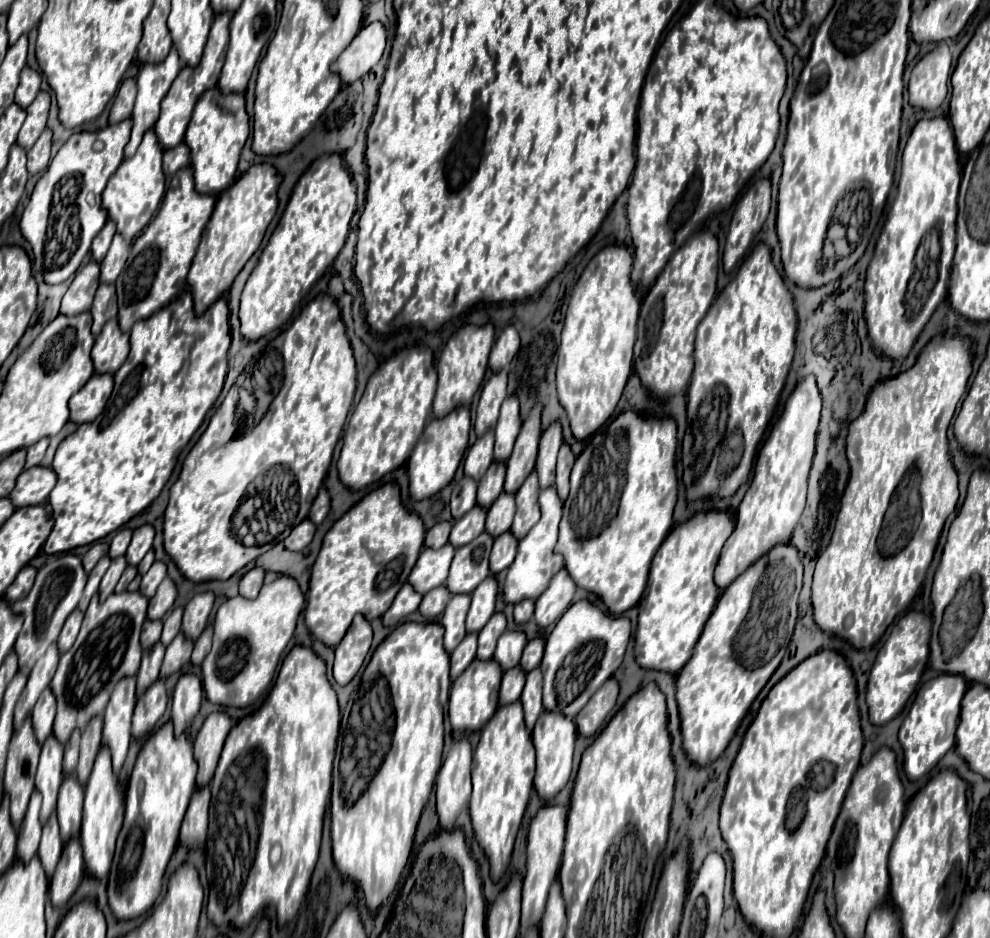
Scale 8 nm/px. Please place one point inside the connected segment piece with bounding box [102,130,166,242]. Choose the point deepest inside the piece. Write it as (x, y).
(133, 194)

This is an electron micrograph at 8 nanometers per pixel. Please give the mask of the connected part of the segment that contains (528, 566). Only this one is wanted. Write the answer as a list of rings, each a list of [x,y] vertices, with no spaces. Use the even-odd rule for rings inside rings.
[[[554,486],[540,492],[538,506],[542,510],[542,518],[528,532],[528,536],[518,542],[516,560],[508,568],[508,576],[506,576],[506,582],[504,582],[504,590],[502,590],[504,602],[512,604],[512,606],[522,602],[522,600],[534,600],[536,602],[540,598],[540,592],[544,592],[544,588],[548,588],[552,576],[556,576],[556,572],[560,572],[560,568],[564,568],[564,558],[554,552],[556,540],[558,540],[558,524],[560,524],[560,518],[562,518],[562,500],[556,496]]]

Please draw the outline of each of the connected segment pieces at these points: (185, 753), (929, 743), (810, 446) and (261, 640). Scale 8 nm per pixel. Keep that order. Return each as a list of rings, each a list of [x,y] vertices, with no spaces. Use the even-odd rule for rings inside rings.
[[[172,722],[164,724],[142,746],[126,790],[126,816],[118,836],[108,876],[108,902],[118,920],[146,914],[160,890],[166,866],[176,850],[182,818],[196,790],[196,760],[188,736],[174,736]]]
[[[954,674],[938,676],[926,682],[918,690],[912,702],[912,708],[898,734],[898,740],[904,750],[904,772],[912,782],[930,774],[932,768],[936,768],[936,764],[954,746],[956,742],[954,734],[956,734],[958,718],[960,718],[960,702],[966,690],[968,690],[968,682],[962,676],[954,676]]]
[[[814,376],[798,382],[796,390],[786,402],[784,414],[774,424],[768,440],[758,452],[754,478],[750,488],[738,508],[736,528],[726,540],[720,562],[716,566],[716,584],[720,590],[726,590],[736,576],[740,576],[746,568],[750,568],[760,556],[770,552],[776,544],[788,544],[790,536],[802,516],[806,506],[806,482],[814,456],[814,438],[820,420],[822,398],[816,388]]]
[[[278,574],[278,578],[274,582],[264,584],[258,598],[254,598],[254,600],[246,600],[242,596],[226,600],[218,608],[216,622],[214,622],[214,644],[202,664],[202,684],[204,684],[206,698],[214,704],[234,706],[234,708],[246,708],[246,706],[258,702],[270,690],[270,684],[276,674],[276,666],[282,658],[284,648],[288,646],[288,642],[294,634],[296,620],[298,620],[298,614],[302,612],[302,608],[304,608],[304,594],[300,592],[296,580],[282,576],[282,574]]]

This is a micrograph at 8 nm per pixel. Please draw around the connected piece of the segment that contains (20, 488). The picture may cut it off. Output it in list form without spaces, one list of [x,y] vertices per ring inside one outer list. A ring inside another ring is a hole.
[[[30,468],[18,476],[16,488],[10,494],[10,500],[16,508],[44,504],[56,484],[56,474],[52,468]]]

